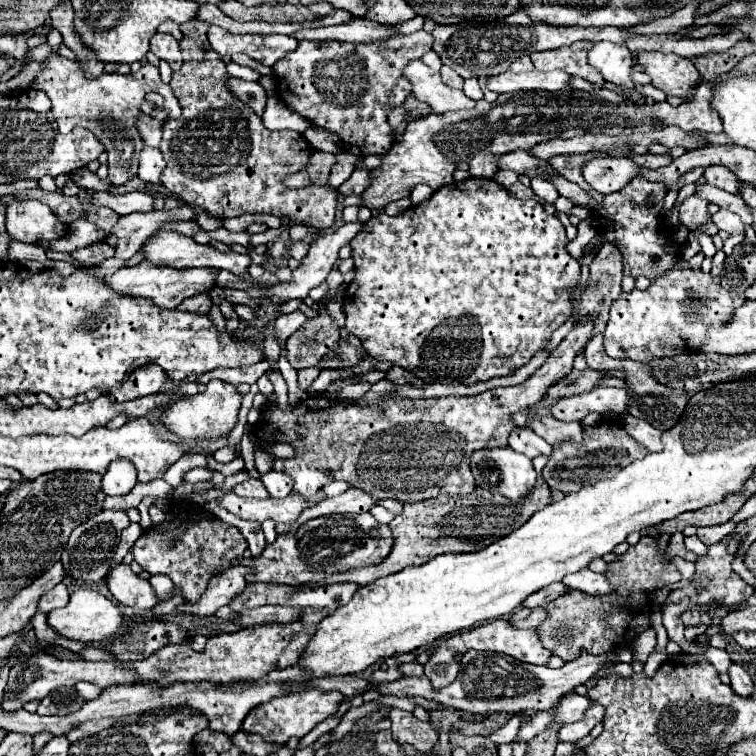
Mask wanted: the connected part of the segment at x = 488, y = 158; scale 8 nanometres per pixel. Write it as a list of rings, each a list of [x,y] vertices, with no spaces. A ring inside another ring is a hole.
[[[701,83],[695,95],[675,109],[667,101],[655,105],[635,105],[633,101],[623,99],[611,89],[593,87],[591,91],[561,89],[553,93],[503,93],[497,97],[495,103],[489,103],[485,99],[477,101],[471,111],[449,111],[443,115],[431,113],[423,119],[411,121],[401,139],[391,147],[389,155],[385,155],[381,165],[371,171],[371,183],[361,193],[359,205],[383,211],[387,203],[407,197],[409,189],[417,183],[425,183],[437,191],[439,187],[453,183],[453,171],[459,163],[467,163],[473,177],[493,177],[497,173],[497,165],[493,159],[497,159],[499,155],[517,149],[531,149],[535,143],[555,137],[571,139],[583,133],[629,137],[635,131],[653,131],[669,125],[677,125],[683,131],[721,133],[723,123],[717,111],[711,107],[711,101],[713,83]]]

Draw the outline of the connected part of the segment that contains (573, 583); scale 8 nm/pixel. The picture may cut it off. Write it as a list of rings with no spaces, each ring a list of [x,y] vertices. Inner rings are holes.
[[[587,567],[583,571],[567,575],[561,583],[565,583],[567,587],[573,587],[573,589],[581,589],[585,593],[593,593],[593,595],[605,595],[607,591],[611,591],[607,579],[599,573],[593,573]]]

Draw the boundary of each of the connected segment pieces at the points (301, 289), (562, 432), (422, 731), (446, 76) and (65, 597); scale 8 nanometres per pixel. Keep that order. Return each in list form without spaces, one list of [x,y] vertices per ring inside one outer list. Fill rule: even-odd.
[[[347,223],[347,225],[343,225],[341,229],[337,229],[337,231],[333,231],[333,233],[327,233],[327,235],[323,235],[323,237],[315,239],[315,241],[311,243],[311,247],[309,247],[309,253],[303,257],[303,261],[299,263],[299,267],[293,271],[293,277],[291,277],[289,281],[279,281],[279,283],[275,283],[275,285],[265,287],[265,293],[261,293],[261,297],[263,297],[263,299],[269,299],[271,303],[285,303],[285,301],[291,301],[291,299],[305,299],[307,293],[309,293],[309,289],[321,285],[321,283],[327,279],[329,271],[333,269],[333,265],[335,265],[335,261],[337,261],[339,249],[341,249],[345,243],[349,243],[361,229],[363,229],[361,223]]]
[[[535,415],[529,421],[529,427],[551,445],[561,443],[563,439],[573,439],[573,441],[581,439],[581,425],[579,423],[557,423],[557,419],[551,419],[549,415],[543,415],[543,417]]]
[[[395,707],[389,709],[389,719],[393,721],[391,733],[397,739],[397,743],[409,743],[423,753],[433,751],[437,743],[437,733],[429,723],[423,723],[413,713]]]
[[[443,65],[443,67],[441,67],[441,77],[443,77],[443,81],[445,81],[449,87],[463,89],[463,77],[461,77],[461,75],[457,75],[451,67]]]
[[[59,583],[59,585],[55,585],[51,591],[47,591],[47,595],[41,597],[39,609],[41,609],[43,613],[49,613],[49,611],[53,611],[53,609],[63,607],[67,601],[69,601],[69,591],[67,591],[65,583]]]

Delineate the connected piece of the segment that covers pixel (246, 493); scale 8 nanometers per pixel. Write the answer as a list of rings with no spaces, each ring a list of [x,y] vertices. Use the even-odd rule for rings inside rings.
[[[247,479],[247,481],[243,481],[243,483],[239,483],[239,485],[235,485],[235,489],[233,489],[239,497],[253,497],[253,498],[267,498],[269,497],[269,493],[267,493],[267,489],[265,489],[265,485],[261,483],[261,481],[257,481],[257,479]]]

